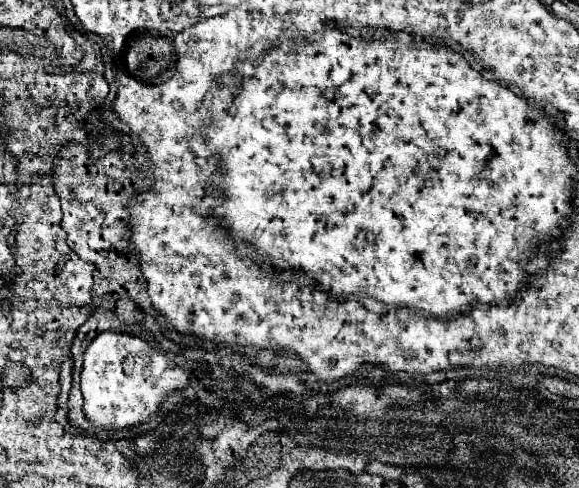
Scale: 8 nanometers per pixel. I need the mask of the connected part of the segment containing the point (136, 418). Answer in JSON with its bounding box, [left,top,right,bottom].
[80,331,187,429]

